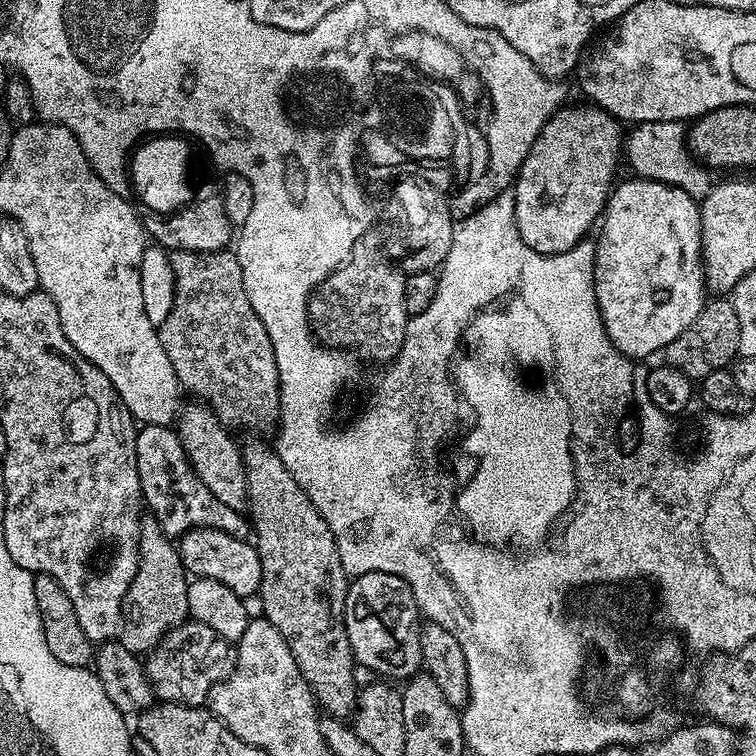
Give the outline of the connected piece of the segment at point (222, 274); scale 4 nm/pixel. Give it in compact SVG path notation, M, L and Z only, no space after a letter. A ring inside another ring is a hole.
M225 250L223 252L172 252L170 255L170 266L174 270L174 278L176 279L176 293L174 294L174 306L170 310L170 314L166 318L166 322L162 322L158 325L158 331L160 334L160 341L162 342L162 350L166 350L166 358L170 358L170 366L174 366L174 374L180 379L180 387L185 393L193 392L193 397L199 398L203 403L207 404L211 408L212 413L224 424L224 427L229 430L237 430L236 428L249 428L249 433L252 434L264 434L269 430L277 427L280 419L280 379L278 378L278 366L274 362L274 346L270 346L270 334L266 334L266 326L262 326L262 318L258 318L257 305L250 299L246 298L246 290L244 289L244 283L242 282L242 266L238 266L238 258L236 257L235 251Z

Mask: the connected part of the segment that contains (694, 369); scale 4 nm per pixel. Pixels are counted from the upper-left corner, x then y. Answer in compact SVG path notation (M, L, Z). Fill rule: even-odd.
M709 299L698 318L694 318L694 322L690 322L690 326L686 326L686 330L682 330L682 334L678 334L678 338L674 338L674 342L668 344L662 356L668 365L682 370L682 374L689 376L693 382L699 382L706 374L714 374L714 370L728 368L738 356L738 314L734 314L731 299Z

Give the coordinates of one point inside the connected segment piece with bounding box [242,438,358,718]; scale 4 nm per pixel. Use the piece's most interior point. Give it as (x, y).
(303, 591)

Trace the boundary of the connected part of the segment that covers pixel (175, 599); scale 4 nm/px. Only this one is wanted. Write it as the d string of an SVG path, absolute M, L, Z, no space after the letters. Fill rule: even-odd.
M151 518L141 519L140 522L140 561L134 582L130 582L130 590L126 590L124 599L124 623L120 625L120 644L126 650L137 654L147 654L162 642L162 638L172 628L185 623L189 619L188 585L190 577L184 570L184 563L180 557L180 549L158 526L158 522Z

